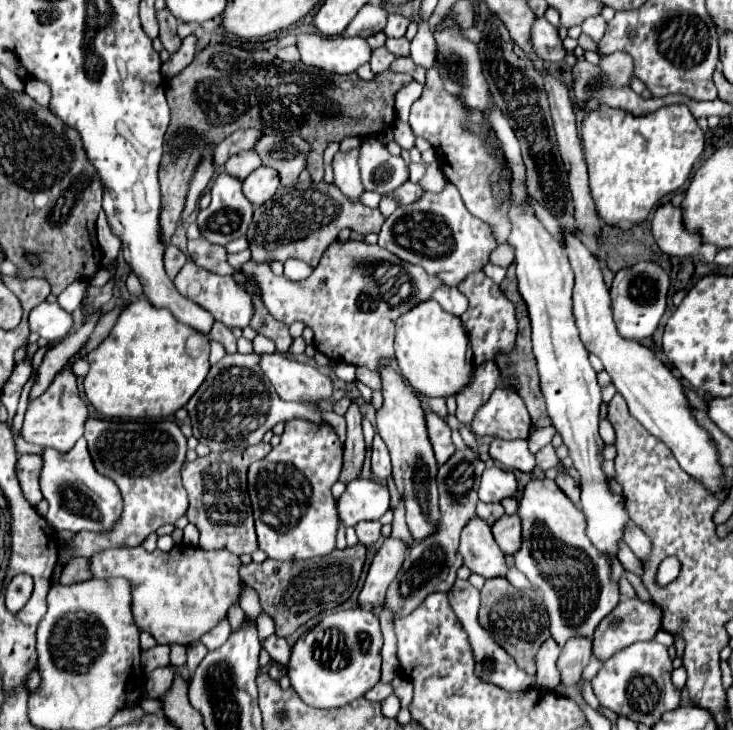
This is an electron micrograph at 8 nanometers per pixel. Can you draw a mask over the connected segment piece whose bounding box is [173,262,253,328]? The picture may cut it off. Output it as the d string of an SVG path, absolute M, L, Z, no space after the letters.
M187 262L181 272L173 278L173 284L177 288L177 292L189 300L193 300L195 304L203 306L207 312L211 312L215 316L215 320L223 322L225 326L233 328L245 328L253 316L253 306L251 306L251 296L239 288L233 280L233 276L217 276L211 274L203 268L197 268L193 262Z

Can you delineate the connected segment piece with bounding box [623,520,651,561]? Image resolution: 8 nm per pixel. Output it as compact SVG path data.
M631 520L624 530L623 540L640 561L645 560L649 556L651 552L651 541Z

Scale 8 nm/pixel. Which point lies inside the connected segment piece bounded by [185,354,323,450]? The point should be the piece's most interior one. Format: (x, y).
(235, 406)

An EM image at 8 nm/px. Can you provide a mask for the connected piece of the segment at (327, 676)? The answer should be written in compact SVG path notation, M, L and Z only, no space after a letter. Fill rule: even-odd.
M351 608L329 614L295 642L287 668L291 686L313 708L341 708L365 696L379 682L381 646L379 618L371 610Z

